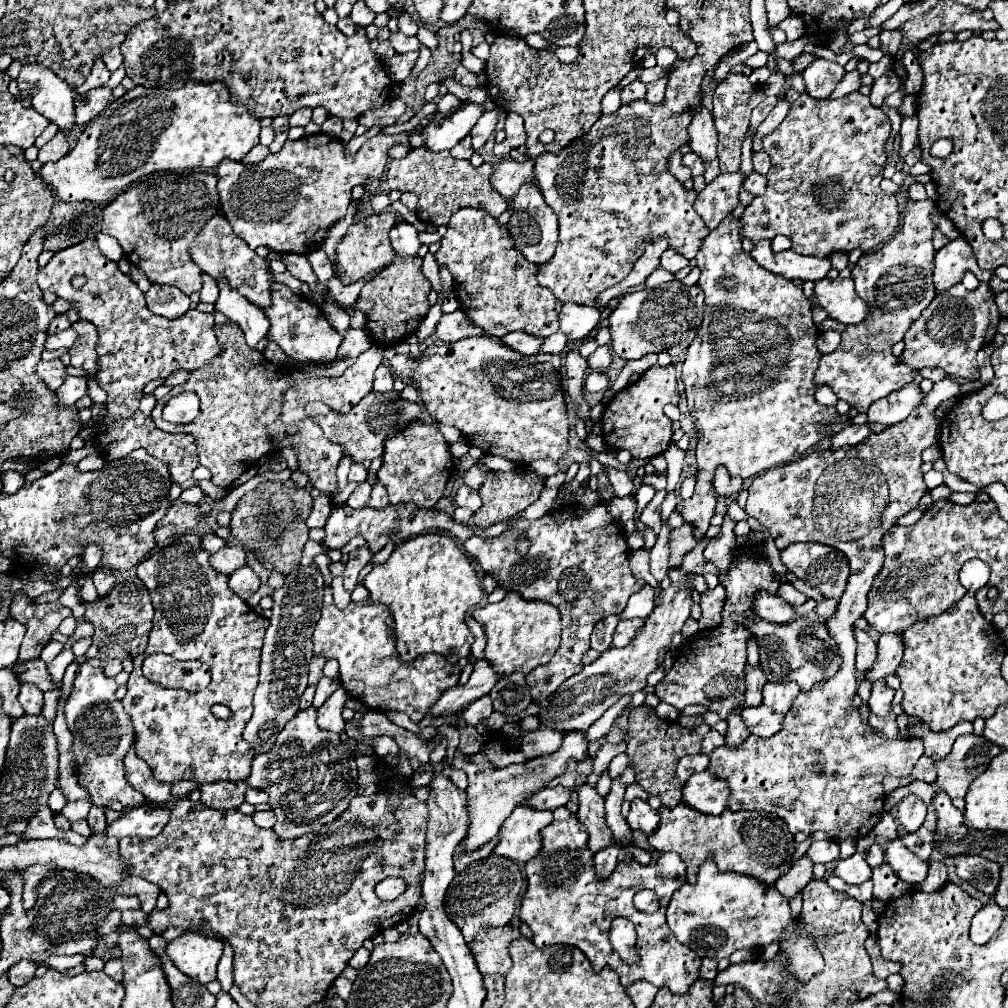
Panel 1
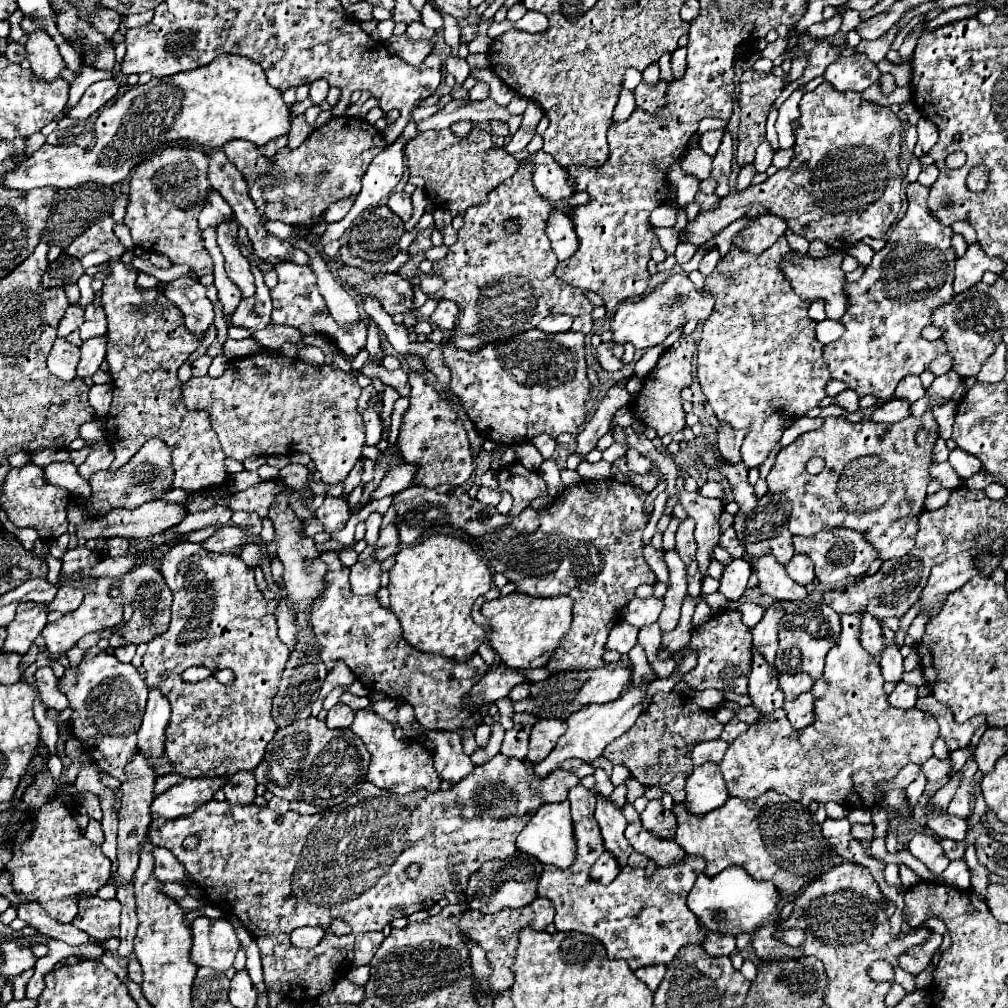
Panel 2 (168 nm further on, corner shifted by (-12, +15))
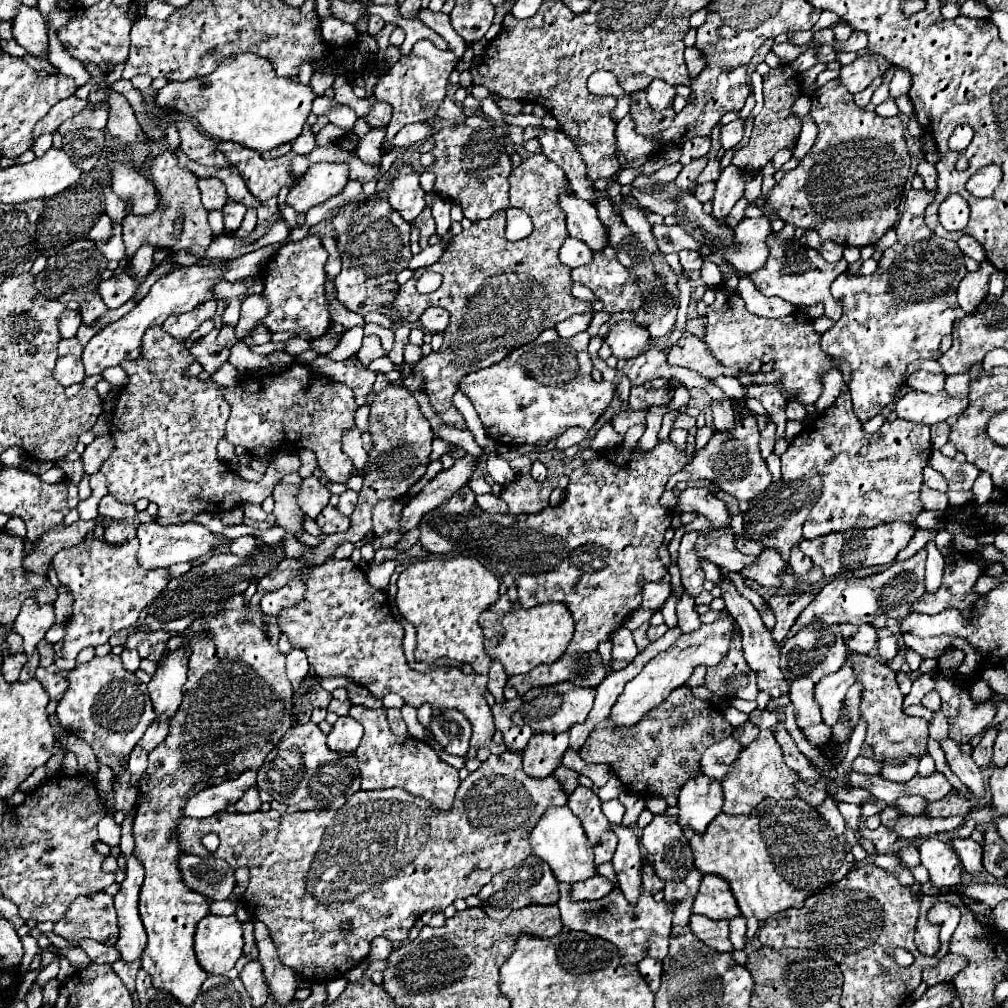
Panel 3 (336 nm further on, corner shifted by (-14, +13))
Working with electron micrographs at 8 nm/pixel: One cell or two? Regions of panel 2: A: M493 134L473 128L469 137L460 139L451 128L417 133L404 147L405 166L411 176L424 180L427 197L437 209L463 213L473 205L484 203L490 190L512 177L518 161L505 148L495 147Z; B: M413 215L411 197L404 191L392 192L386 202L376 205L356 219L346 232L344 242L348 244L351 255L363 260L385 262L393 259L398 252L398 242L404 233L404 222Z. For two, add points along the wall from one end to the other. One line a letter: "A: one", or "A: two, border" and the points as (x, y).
A: one
B: two, border (386, 202), (394, 212), (404, 221)

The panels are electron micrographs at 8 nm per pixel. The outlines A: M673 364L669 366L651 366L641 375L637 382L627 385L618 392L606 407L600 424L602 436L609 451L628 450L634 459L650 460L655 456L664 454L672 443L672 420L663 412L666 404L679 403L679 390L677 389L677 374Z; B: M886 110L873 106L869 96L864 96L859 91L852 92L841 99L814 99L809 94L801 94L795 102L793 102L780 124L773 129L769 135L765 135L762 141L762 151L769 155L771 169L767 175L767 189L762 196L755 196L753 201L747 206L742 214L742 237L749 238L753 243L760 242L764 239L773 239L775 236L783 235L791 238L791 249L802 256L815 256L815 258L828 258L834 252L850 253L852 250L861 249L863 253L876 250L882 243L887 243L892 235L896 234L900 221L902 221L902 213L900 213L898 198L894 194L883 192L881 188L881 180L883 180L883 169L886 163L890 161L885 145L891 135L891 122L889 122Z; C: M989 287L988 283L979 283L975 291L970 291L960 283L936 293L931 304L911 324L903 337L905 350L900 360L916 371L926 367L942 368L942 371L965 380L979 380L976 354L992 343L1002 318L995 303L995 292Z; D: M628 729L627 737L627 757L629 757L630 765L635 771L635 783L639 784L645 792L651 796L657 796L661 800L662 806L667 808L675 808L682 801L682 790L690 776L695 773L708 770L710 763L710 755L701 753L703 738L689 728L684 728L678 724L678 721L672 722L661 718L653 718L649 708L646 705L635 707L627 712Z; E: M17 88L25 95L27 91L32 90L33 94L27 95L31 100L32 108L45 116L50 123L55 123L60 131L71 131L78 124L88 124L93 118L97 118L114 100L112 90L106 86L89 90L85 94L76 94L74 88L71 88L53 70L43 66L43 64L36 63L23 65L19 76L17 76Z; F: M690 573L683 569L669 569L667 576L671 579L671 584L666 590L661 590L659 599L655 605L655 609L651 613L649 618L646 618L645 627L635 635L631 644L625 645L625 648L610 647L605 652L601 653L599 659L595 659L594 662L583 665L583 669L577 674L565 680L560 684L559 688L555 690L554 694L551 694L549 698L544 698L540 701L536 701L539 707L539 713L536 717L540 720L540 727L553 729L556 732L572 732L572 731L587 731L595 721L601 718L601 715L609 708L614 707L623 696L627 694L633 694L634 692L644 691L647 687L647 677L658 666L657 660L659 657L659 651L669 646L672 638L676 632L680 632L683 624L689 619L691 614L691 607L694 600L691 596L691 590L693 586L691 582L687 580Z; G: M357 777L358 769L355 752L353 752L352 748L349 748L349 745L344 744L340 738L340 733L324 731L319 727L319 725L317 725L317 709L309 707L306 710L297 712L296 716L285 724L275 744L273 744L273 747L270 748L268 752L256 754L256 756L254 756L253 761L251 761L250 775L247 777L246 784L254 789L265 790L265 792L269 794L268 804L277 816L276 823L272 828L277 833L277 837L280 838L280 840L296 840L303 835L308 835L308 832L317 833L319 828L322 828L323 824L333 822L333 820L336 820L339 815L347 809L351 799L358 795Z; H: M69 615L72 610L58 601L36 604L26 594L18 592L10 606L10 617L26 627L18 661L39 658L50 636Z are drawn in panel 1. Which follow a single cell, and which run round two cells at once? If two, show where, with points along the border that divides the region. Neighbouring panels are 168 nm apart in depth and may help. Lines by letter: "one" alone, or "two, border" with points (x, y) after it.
A: one
B: one
C: one
D: two, border (700, 753), (685, 755), (677, 762), (675, 774), (684, 784)
E: two, border (75, 93), (73, 95), (73, 123), (75, 125)
F: one
G: one
H: one

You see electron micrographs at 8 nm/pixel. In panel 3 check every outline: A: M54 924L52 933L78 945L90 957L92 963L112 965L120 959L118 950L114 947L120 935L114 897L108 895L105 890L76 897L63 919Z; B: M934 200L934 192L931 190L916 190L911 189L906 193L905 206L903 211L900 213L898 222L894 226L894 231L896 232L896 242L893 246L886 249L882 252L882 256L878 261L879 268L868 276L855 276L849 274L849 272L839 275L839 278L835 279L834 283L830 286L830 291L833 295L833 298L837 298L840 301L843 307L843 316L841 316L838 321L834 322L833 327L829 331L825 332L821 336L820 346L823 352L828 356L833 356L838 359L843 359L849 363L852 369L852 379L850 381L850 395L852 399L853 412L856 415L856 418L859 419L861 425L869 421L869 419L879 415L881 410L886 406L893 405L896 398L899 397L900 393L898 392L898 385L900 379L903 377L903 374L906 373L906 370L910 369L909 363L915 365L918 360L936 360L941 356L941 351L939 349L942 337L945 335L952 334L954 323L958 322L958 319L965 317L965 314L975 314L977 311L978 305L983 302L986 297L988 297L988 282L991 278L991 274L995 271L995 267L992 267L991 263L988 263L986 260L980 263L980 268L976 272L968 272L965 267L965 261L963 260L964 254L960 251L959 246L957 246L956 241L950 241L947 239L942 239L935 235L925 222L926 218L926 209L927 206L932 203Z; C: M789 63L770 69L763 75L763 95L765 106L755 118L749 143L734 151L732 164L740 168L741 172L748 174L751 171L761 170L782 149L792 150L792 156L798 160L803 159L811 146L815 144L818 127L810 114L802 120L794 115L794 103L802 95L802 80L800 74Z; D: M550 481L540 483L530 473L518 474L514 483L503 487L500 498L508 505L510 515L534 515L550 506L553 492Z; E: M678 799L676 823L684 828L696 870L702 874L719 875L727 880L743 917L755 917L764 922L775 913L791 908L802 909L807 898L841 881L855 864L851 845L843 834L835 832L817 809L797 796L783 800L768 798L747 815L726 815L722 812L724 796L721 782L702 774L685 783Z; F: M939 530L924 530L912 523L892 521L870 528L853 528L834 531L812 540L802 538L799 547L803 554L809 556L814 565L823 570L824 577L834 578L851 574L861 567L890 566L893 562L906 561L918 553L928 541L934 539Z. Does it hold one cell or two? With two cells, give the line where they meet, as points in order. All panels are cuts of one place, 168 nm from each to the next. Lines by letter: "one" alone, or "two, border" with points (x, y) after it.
A: two, border (77, 944), (80, 939), (86, 937), (113, 946)
B: two, border (968, 272), (958, 283), (955, 292), (957, 303), (965, 313)
C: two, border (802, 120), (800, 131), (792, 150)
D: one
E: two, border (721, 811), (702, 834), (696, 834), (690, 828), (684, 828)
F: two, border (917, 527), (906, 546), (896, 555), (895, 561)

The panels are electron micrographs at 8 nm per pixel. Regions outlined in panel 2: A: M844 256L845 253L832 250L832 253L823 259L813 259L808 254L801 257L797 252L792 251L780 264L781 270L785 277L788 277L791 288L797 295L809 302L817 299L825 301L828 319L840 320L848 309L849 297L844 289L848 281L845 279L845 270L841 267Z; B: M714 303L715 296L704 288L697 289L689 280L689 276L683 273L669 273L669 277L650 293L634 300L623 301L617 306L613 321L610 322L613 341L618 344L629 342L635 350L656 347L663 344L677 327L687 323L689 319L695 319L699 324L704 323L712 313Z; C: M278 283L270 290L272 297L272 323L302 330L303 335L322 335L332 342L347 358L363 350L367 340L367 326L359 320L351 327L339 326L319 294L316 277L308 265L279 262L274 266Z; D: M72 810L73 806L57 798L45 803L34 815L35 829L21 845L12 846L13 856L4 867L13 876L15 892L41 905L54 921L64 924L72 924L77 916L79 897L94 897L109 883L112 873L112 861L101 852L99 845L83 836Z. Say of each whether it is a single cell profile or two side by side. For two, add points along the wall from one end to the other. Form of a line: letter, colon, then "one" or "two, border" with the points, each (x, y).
A: one
B: one
C: one
D: one

